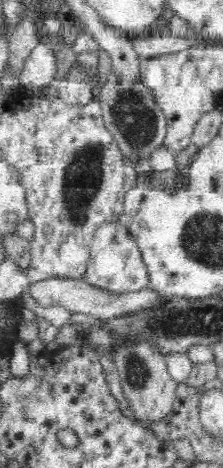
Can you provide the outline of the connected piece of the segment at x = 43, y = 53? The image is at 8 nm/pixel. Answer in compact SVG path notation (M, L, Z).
M56 42L51 45L39 43L35 46L31 56L25 62L22 73L18 76L22 86L30 91L36 91L53 82L56 70L54 51L65 46L66 44L63 42Z

